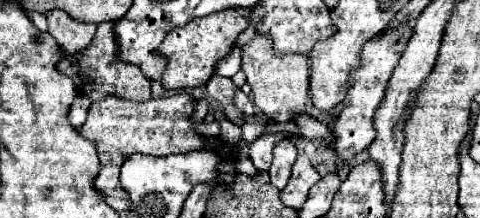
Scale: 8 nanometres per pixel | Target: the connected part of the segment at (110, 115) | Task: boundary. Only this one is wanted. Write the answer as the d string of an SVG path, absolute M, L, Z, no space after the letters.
M185 91L173 97L151 99L147 103L131 103L127 99L105 99L105 101L93 103L89 109L87 121L79 133L85 139L97 143L97 153L101 163L99 175L95 179L97 189L107 197L129 199L127 191L119 183L119 171L121 171L121 165L135 153L167 157L171 153L207 149L203 143L203 137L189 121L193 111L195 111L195 99Z

